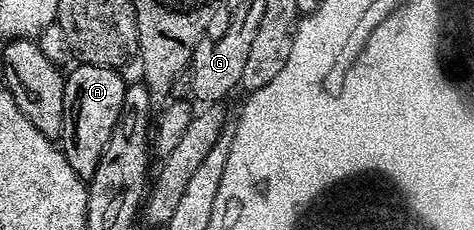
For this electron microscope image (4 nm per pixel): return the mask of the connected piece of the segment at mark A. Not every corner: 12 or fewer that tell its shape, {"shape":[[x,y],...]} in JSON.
{"shape":[[83,63],[64,78],[66,163],[98,171],[126,80]]}

